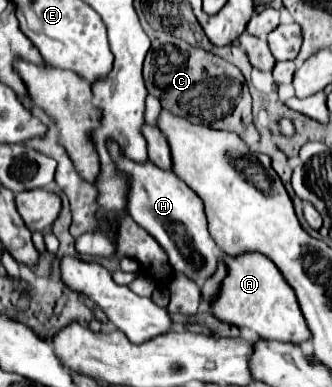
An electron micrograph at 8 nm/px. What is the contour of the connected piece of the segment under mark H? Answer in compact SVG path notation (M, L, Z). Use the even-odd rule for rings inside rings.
M111 145L111 157L115 157L115 165L119 165L119 169L131 177L131 193L127 193L127 215L159 241L159 245L169 255L169 265L175 271L185 273L201 287L215 273L221 253L209 235L201 199L173 171L159 169L157 165L151 165L151 161L127 161L127 157L119 157L119 149L115 149L115 145Z

